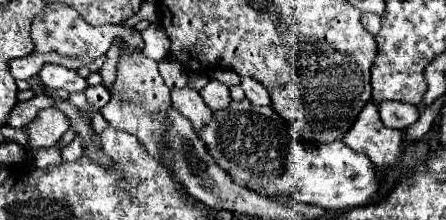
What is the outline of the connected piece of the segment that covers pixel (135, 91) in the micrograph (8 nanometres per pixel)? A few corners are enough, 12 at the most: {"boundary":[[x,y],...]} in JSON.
{"boundary":[[121,40],[109,126],[135,134],[159,158],[169,88],[157,62]]}

